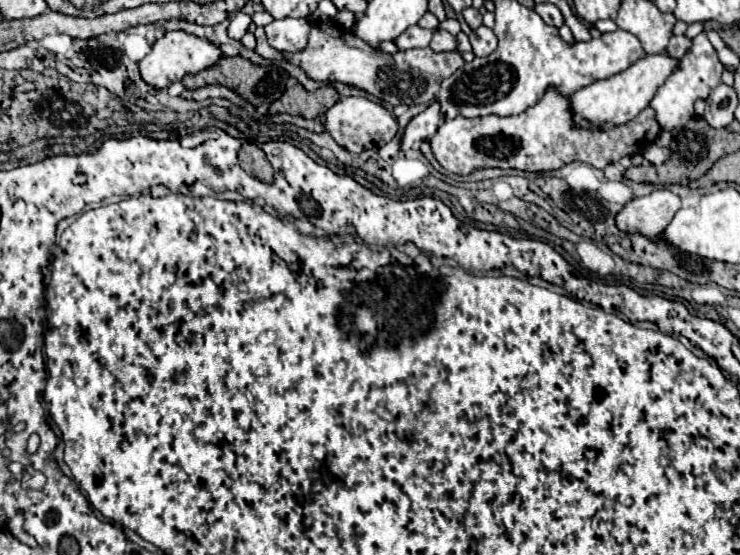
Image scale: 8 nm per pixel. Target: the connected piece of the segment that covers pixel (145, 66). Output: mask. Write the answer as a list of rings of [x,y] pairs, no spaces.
[[[168,31],[168,33],[164,33],[162,39],[158,39],[152,45],[152,51],[138,63],[138,69],[140,69],[142,79],[146,83],[150,83],[150,87],[166,89],[174,81],[180,81],[188,73],[194,75],[198,71],[204,71],[206,67],[212,67],[220,57],[222,55],[214,43],[194,37],[190,33],[184,33],[184,31]]]

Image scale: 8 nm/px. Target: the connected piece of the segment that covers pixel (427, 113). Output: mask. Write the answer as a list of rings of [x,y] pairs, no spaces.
[[[432,101],[422,113],[418,113],[416,117],[412,117],[408,121],[408,125],[406,125],[406,129],[404,129],[402,137],[400,137],[400,149],[406,151],[414,143],[430,139],[436,133],[440,123],[442,123],[442,119],[440,119],[440,105],[438,105],[438,101]]]

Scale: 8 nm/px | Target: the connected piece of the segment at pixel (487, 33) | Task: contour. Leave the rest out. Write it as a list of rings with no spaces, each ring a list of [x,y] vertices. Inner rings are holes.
[[[484,25],[474,29],[468,37],[470,37],[470,45],[472,45],[472,51],[476,57],[488,57],[496,49],[496,43],[498,43],[494,31]]]

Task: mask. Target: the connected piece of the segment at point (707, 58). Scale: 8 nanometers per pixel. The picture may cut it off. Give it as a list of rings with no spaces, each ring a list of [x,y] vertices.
[[[702,31],[692,39],[690,51],[678,61],[678,67],[668,75],[668,79],[658,87],[656,95],[650,101],[650,107],[656,113],[658,125],[666,131],[680,129],[684,127],[692,117],[694,117],[694,101],[696,99],[708,99],[710,91],[722,83],[722,65],[718,59],[717,53],[710,43],[706,32]]]

